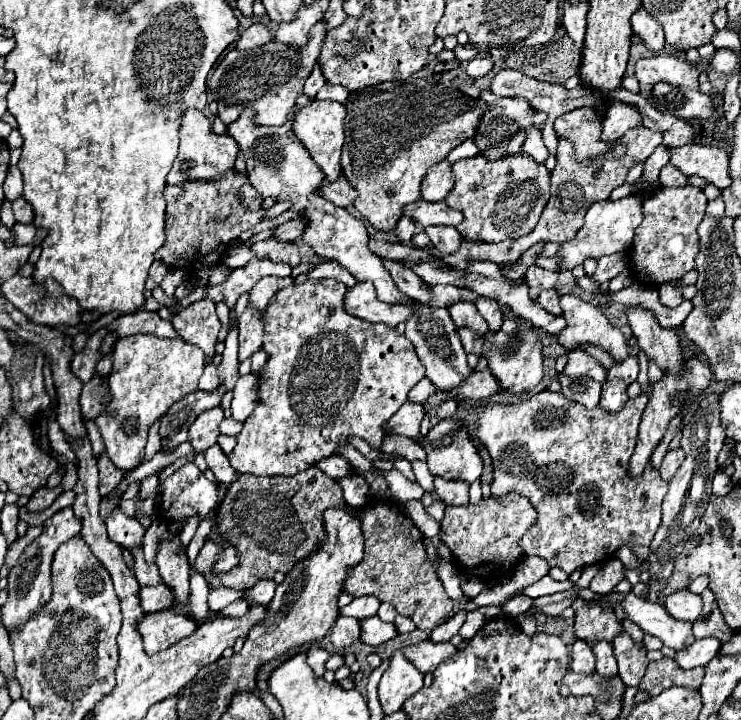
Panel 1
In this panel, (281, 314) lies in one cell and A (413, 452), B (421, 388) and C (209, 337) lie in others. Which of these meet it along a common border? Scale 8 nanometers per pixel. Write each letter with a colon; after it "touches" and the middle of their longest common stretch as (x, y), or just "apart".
A: touches (382, 443)
B: touches (413, 387)
C: apart

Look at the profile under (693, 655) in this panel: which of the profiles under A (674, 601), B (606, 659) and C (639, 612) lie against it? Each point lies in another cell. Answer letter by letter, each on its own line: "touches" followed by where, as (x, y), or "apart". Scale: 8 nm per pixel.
A: apart
B: apart
C: touches (687, 646)

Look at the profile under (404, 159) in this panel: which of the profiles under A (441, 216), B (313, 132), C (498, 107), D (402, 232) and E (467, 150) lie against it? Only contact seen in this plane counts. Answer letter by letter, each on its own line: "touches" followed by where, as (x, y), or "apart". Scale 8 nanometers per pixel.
A: touches (408, 203)
B: touches (344, 139)
C: touches (483, 115)
D: touches (396, 223)
E: touches (458, 145)

